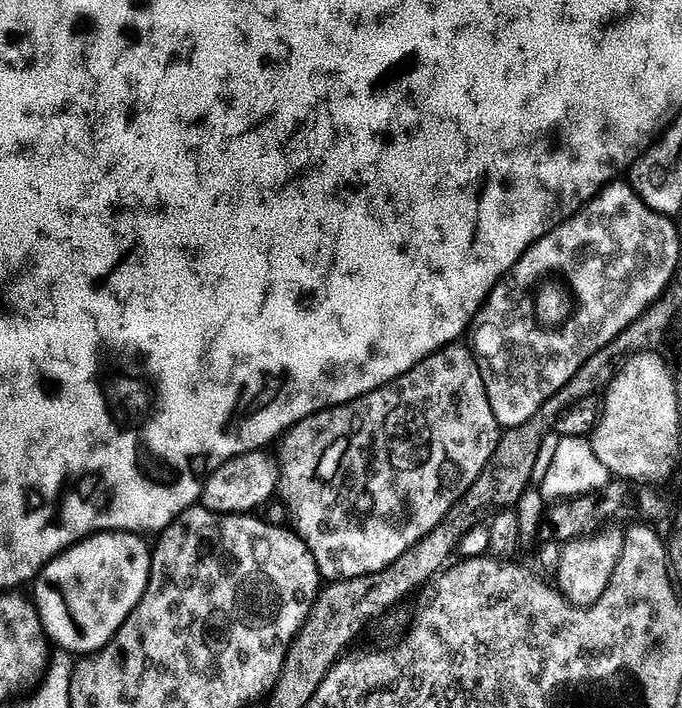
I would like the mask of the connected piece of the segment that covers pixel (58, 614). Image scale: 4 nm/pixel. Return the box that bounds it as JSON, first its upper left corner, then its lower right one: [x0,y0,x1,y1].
[34,532,152,654]

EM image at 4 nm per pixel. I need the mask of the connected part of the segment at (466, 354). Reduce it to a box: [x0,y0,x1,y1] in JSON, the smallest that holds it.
[278,342,501,582]

